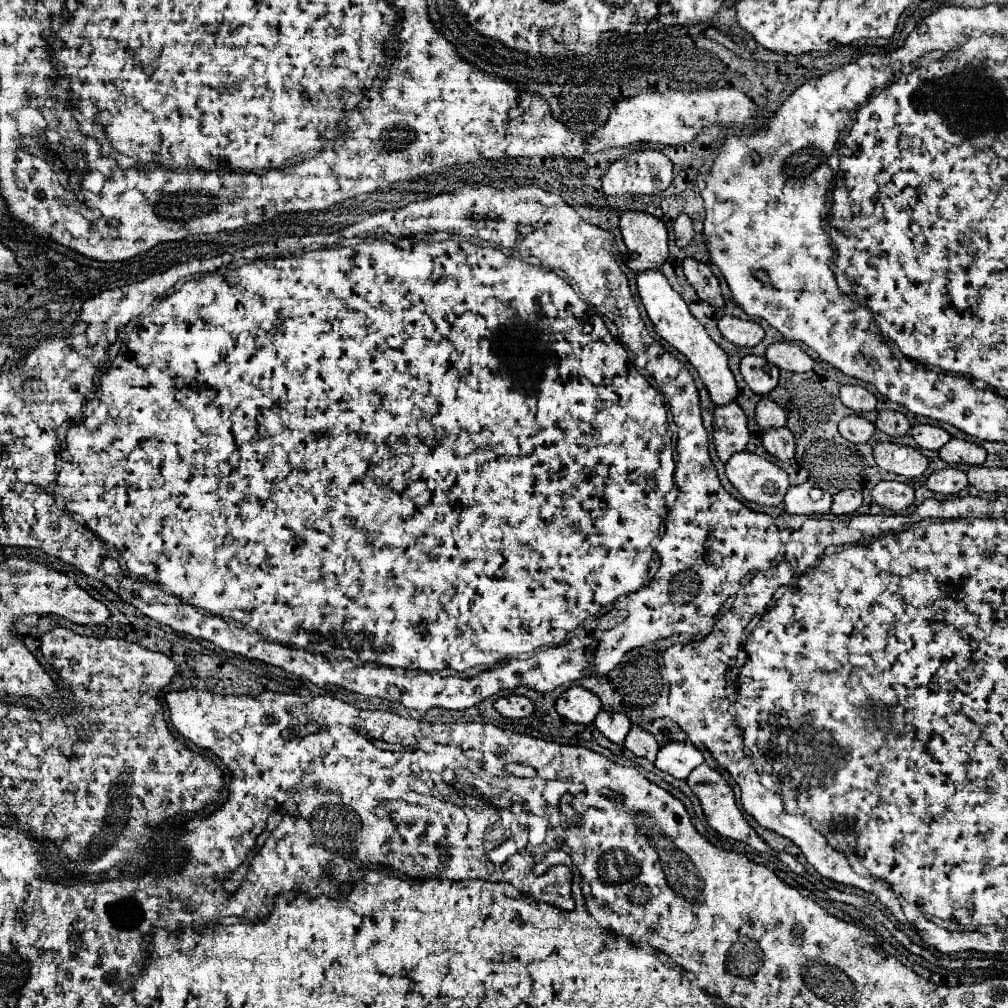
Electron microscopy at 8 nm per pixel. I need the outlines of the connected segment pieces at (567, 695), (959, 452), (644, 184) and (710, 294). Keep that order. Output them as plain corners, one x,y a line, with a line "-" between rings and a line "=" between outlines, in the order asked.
572,686
560,694
560,698
556,700
556,710
560,716
574,724
592,724
596,714
602,710
602,702
590,690
=
952,438
938,450
938,456
948,464
970,464
980,466
986,460
986,450
974,442
=
640,150
616,160
602,178
608,196
658,194
672,184
672,162
658,150
=
686,258
684,260
684,274
688,278
688,282
694,286
696,294
708,302
714,308
724,308
724,298
720,294
720,284
716,280
716,276
712,274
710,266
704,262
698,262
694,258

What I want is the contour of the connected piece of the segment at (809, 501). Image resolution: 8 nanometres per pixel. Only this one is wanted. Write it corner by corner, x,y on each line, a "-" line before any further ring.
808,482
790,486
784,496
784,508
788,514
828,514
832,496
828,492
822,492
820,498
812,496
812,486

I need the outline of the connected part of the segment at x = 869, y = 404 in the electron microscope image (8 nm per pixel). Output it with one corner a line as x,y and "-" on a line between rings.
842,386
840,400
854,412
870,412
876,408
876,398
862,386

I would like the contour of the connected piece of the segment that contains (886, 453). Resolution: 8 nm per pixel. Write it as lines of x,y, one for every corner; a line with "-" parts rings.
886,442
874,446
874,460
880,468
906,478
918,478
928,468
928,458
912,446

